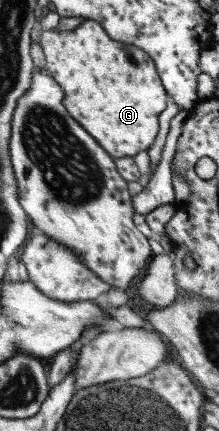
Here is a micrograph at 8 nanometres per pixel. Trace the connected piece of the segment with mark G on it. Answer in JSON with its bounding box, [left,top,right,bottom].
[34,20,166,160]

